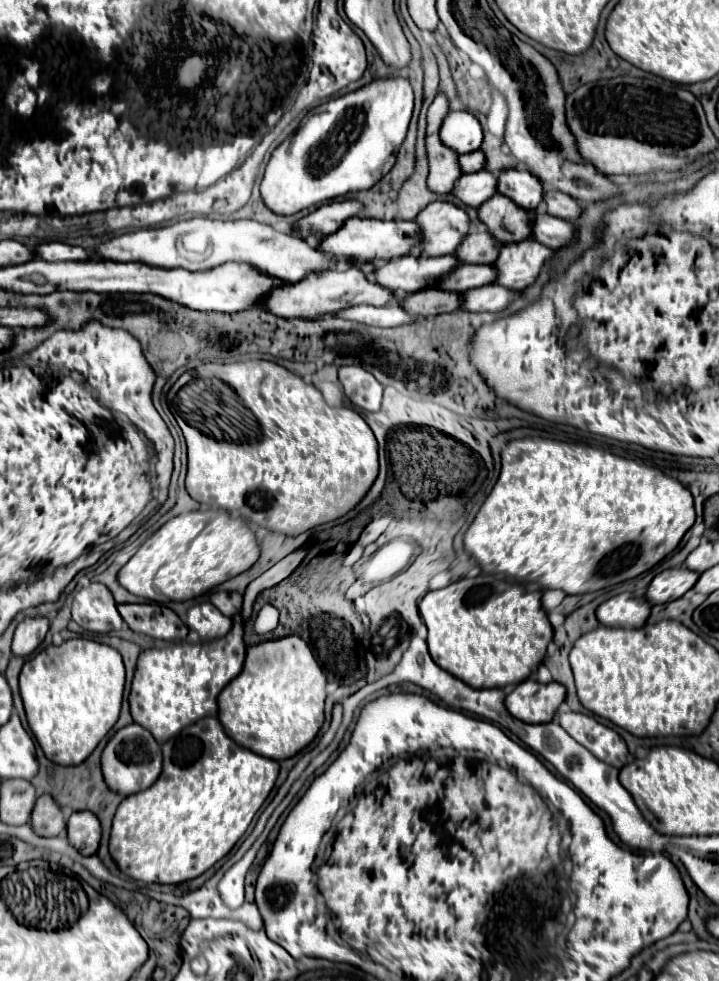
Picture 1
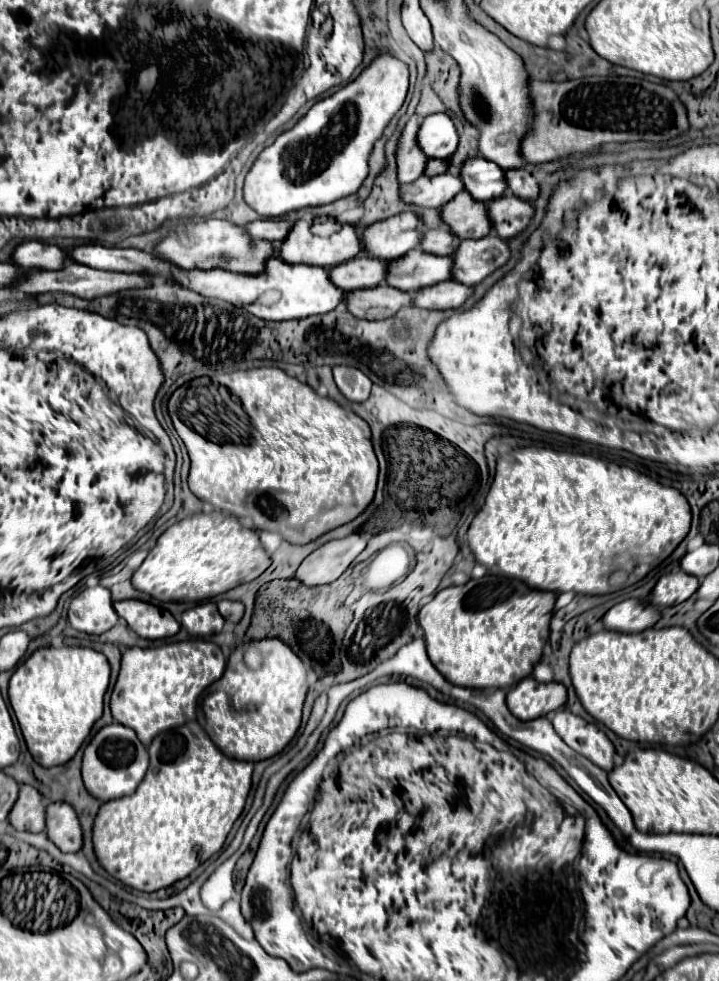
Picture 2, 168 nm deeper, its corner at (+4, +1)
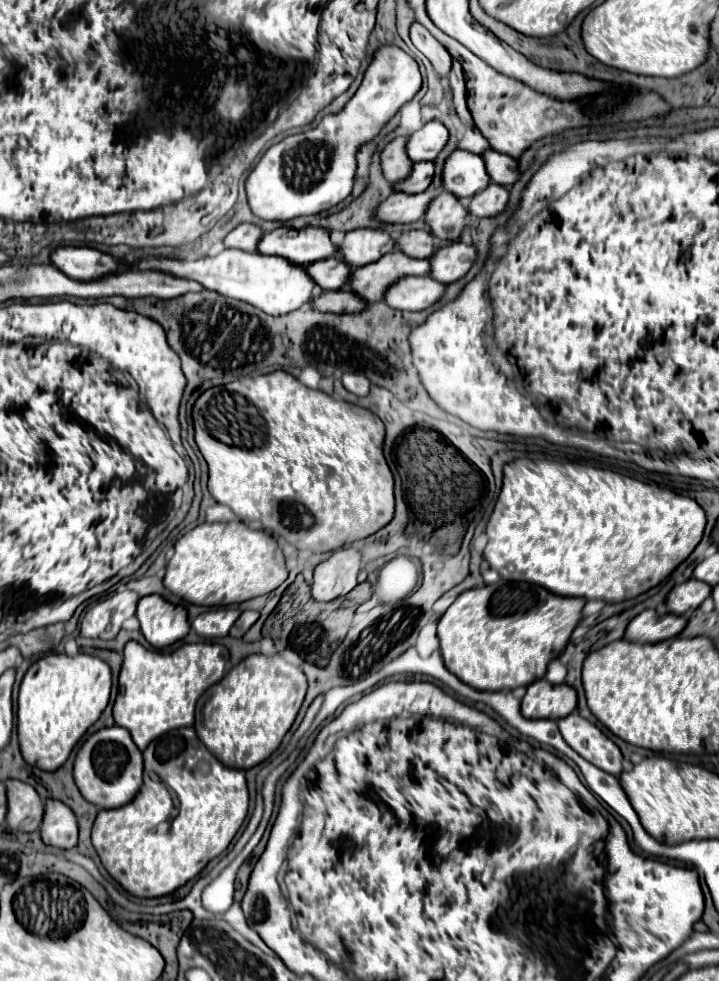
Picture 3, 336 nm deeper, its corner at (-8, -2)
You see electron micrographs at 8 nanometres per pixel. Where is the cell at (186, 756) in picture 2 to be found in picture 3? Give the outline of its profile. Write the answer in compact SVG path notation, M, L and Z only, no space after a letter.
M178 728L178 730L172 730L156 740L152 740L146 750L142 752L144 756L144 782L142 782L142 788L140 792L136 794L136 798L126 804L126 806L120 806L120 808L114 808L114 810L100 810L100 814L96 816L96 822L94 822L94 828L92 828L92 844L100 856L100 862L102 866L108 870L108 874L126 890L130 892L132 896L138 896L138 898L158 898L158 896L164 896L164 894L170 894L174 892L176 888L184 886L188 880L192 880L194 876L198 876L204 866L214 860L218 854L222 854L228 844L232 842L232 838L236 836L238 828L242 826L246 814L248 814L248 790L246 790L246 778L244 778L244 770L234 770L234 768L226 768L224 764L220 764L208 750L206 746L196 738L196 732L194 728Z

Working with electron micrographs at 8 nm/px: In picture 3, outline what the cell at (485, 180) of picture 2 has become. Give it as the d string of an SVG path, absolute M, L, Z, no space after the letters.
M454 150L444 162L442 186L458 200L466 200L476 192L484 190L484 186L488 186L488 180L490 176L486 174L484 162L478 154Z

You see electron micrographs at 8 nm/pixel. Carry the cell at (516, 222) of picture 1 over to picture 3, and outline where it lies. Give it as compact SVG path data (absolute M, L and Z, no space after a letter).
M440 192L432 206L424 212L424 222L436 238L456 240L464 232L464 220L468 210L450 192Z

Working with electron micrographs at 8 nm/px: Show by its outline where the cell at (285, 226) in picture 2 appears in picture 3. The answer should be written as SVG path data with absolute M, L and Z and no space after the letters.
M240 224L232 232L228 232L228 236L224 238L224 246L238 248L244 252L254 252L260 236L262 236L262 230L256 228L254 224Z

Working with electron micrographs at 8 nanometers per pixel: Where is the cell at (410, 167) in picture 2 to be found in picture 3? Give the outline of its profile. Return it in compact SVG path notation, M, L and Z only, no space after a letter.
M400 136L400 138L394 138L392 142L388 142L384 146L384 150L380 152L382 174L390 184L396 184L410 174L412 160L408 158L404 146L406 146L406 136Z

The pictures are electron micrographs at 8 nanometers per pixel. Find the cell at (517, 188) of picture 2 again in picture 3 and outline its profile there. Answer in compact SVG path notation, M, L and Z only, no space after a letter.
M486 150L482 154L488 176L498 184L514 184L518 180L518 164L514 158L500 154L496 150Z

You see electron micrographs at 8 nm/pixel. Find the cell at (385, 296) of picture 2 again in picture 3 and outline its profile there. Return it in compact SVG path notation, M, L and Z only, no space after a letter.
M334 290L334 292L322 292L316 294L316 302L312 302L310 308L316 308L320 312L358 312L364 308L364 302L356 298L356 294L348 290Z

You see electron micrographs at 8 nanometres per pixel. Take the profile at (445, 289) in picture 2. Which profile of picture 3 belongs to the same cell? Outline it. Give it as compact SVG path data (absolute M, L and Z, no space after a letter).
M404 276L392 282L392 288L384 292L384 302L396 310L424 310L432 306L444 292L444 284L430 276Z

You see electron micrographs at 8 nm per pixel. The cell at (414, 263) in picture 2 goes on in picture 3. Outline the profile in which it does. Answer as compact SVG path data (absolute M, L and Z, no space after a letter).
M400 250L384 254L384 258L370 262L368 266L358 266L350 272L346 290L360 296L364 302L378 302L384 298L386 288L402 276L424 276L430 264L426 260L408 258Z

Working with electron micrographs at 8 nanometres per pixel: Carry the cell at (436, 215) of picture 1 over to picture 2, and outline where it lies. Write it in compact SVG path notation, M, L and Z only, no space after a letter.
M404 211L390 219L378 221L362 231L364 251L378 259L400 259L412 249L420 249L424 221L414 211Z

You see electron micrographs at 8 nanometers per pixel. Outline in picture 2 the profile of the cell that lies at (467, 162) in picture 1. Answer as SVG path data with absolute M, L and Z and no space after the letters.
M432 159L432 161L428 161L424 175L440 175L440 173L446 173L448 167L450 167L448 159L446 161L444 159Z

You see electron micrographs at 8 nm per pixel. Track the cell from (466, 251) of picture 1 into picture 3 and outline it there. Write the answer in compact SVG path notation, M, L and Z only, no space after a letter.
M408 230L396 238L396 246L412 258L430 258L436 250L434 238L428 230Z

